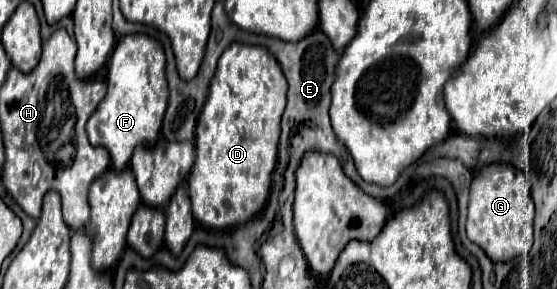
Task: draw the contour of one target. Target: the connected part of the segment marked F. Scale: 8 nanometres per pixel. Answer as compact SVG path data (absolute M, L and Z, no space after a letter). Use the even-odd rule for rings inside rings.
M125 35L117 41L107 69L107 95L87 123L89 143L105 147L111 157L111 167L123 171L135 147L151 147L161 131L161 121L167 109L167 79L165 55L161 45L147 35Z

